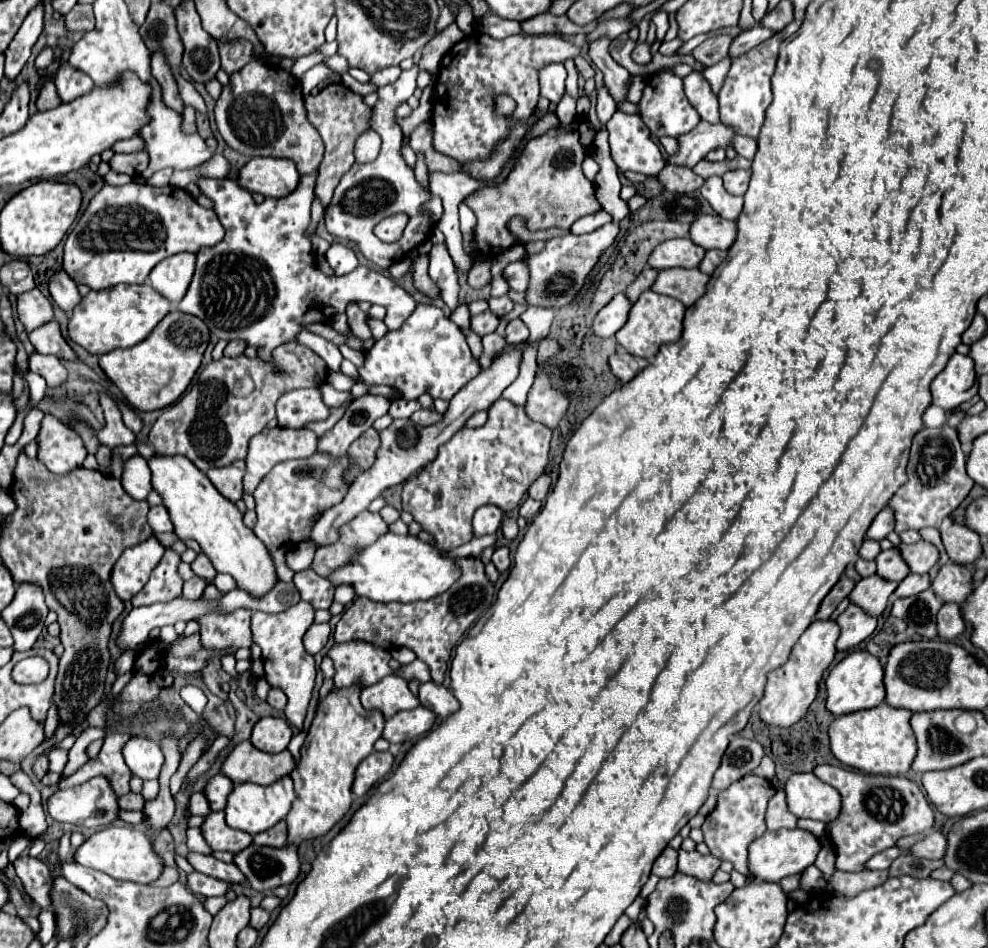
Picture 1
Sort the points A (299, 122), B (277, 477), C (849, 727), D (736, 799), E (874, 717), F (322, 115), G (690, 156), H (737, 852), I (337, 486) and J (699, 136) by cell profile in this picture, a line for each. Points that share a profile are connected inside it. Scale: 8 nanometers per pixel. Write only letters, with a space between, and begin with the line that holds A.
A
B I
C E
D H
F
G J

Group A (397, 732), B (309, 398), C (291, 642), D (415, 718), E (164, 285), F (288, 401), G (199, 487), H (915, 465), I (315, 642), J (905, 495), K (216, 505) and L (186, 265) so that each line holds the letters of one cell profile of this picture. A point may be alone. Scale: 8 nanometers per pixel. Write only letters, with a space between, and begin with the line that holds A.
A D
B F
C
E L
G K
H J
I

